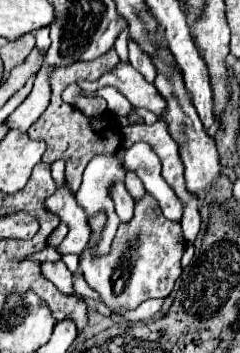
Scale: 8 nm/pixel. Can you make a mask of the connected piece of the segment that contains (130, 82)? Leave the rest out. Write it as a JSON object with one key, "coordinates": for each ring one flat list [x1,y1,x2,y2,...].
{"coordinates":[[120,63,110,73,102,75,98,81,80,81,78,83,84,91,98,91,102,87,116,87,134,107,144,107,154,115,162,117,162,95,154,87,142,79,142,75,128,63]]}

